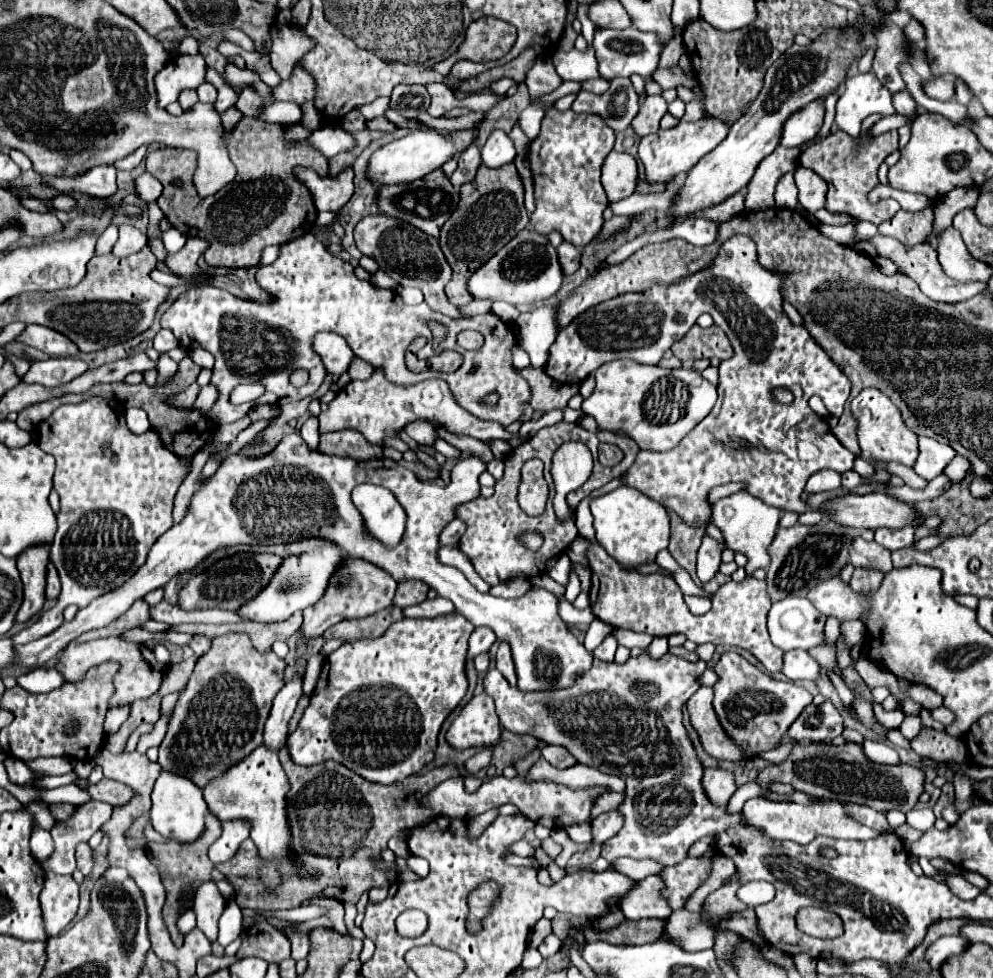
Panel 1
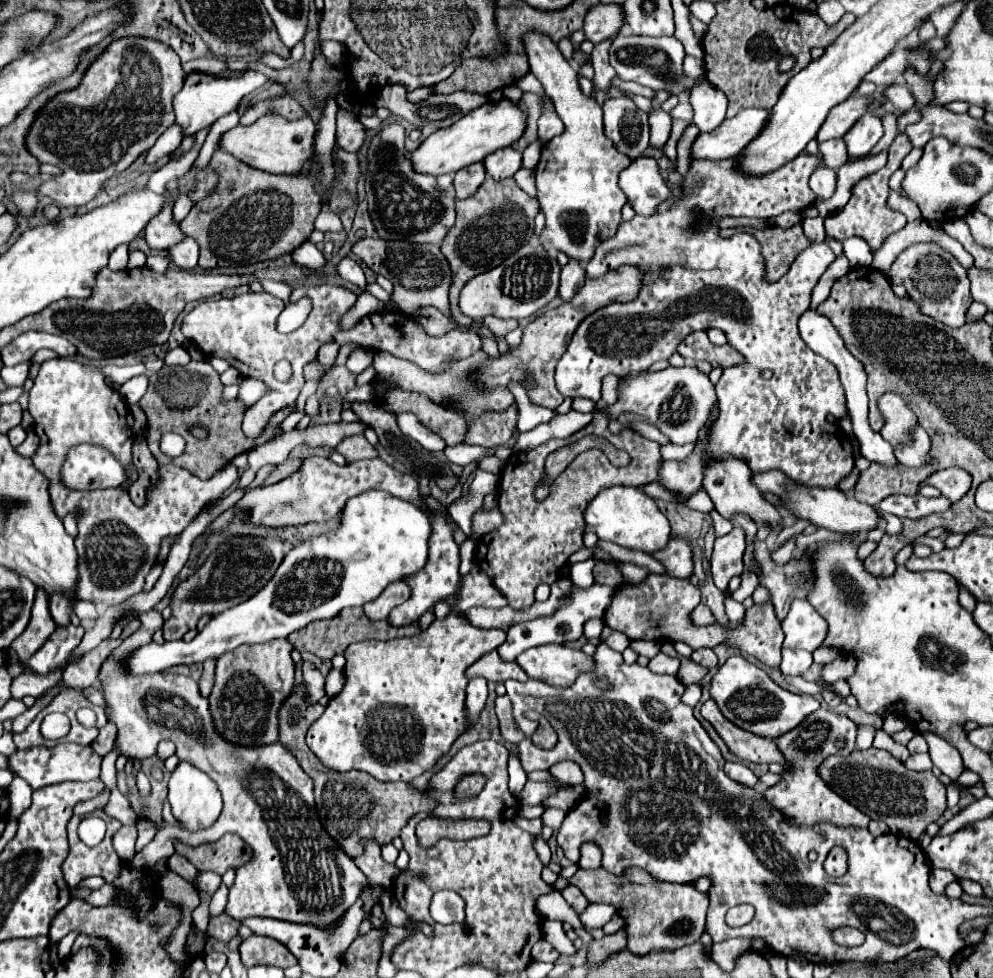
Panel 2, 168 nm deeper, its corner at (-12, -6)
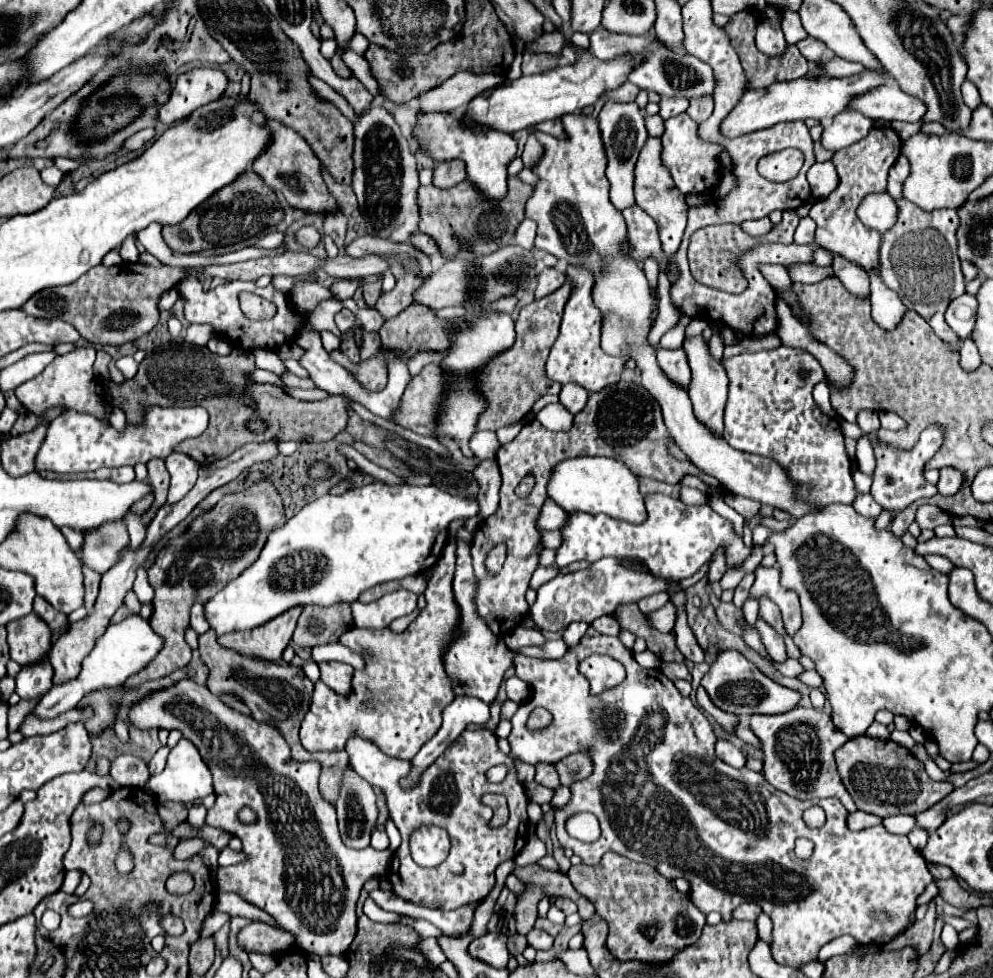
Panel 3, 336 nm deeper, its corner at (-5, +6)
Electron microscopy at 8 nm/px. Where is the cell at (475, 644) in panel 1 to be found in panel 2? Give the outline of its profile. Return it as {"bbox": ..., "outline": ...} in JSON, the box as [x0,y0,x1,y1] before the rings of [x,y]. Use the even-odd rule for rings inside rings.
{"bbox":[467,676,487,724],"outline":[[[481,676],[469,680],[469,686],[467,686],[467,710],[469,710],[471,724],[479,718],[479,712],[485,706],[485,700],[487,700],[487,680],[481,678]]]}

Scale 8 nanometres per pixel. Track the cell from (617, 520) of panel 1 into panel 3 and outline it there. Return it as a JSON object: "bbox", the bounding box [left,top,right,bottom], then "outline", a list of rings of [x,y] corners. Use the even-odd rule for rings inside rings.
{"bbox":[548,456,646,524],"outline":[[[586,456],[586,458],[570,458],[562,460],[562,464],[552,468],[548,480],[548,496],[566,512],[590,512],[590,514],[606,514],[610,518],[626,520],[632,524],[640,524],[646,520],[644,496],[638,490],[638,478],[626,468],[624,462],[614,458]]]}

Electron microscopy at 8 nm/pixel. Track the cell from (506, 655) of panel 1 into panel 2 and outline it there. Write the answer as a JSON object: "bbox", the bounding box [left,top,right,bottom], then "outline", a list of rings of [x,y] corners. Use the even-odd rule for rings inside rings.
{"bbox":[467,650,527,682],"outline":[[[495,650],[481,656],[481,660],[477,660],[477,664],[467,670],[467,678],[475,678],[477,674],[485,676],[491,682],[505,682],[511,678],[519,682],[527,680],[527,674],[517,662],[503,662]]]}

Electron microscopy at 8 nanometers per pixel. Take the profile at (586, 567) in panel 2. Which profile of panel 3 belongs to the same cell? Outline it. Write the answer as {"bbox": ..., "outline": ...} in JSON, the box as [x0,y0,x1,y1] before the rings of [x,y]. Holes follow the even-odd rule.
{"bbox":[556,492,754,580],"outline":[[[658,492],[646,494],[644,502],[648,518],[642,524],[614,520],[602,514],[592,516],[586,512],[568,512],[568,520],[560,528],[562,544],[556,550],[556,566],[564,568],[578,560],[596,562],[603,557],[615,557],[644,562],[648,572],[656,578],[682,580],[690,578],[720,548],[724,548],[728,568],[740,568],[754,550],[754,546],[748,548],[734,532],[732,524],[716,514],[708,504],[688,506],[682,500]]]}

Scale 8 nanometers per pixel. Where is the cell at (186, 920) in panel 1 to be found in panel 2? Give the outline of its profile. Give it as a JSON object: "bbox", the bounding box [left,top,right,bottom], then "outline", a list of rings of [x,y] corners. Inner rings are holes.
{"bbox":[209,884,227,918],"outline":[[[221,884],[221,888],[213,894],[211,898],[211,904],[209,904],[209,916],[215,918],[219,916],[223,910],[225,910],[225,904],[227,904],[227,886]]]}

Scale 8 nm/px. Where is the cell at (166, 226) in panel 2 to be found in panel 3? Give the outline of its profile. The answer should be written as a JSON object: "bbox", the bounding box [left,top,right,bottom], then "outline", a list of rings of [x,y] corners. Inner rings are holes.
{"bbox":[119,234,140,262],"outline":[[[131,234],[124,240],[121,248],[119,249],[119,254],[123,262],[138,262],[138,256],[140,255],[136,244],[136,234]]]}

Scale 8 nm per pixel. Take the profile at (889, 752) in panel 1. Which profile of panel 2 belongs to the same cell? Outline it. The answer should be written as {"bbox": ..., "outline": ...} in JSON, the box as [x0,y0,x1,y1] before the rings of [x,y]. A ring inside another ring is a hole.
{"bbox":[905,752,933,770],"outline":[[[926,752],[910,755],[905,762],[905,766],[909,770],[930,770],[933,767],[933,763],[928,752]]]}

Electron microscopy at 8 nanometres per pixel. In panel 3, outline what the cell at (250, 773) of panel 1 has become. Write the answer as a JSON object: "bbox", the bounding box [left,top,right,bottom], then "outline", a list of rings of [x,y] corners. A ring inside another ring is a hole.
{"bbox":[130,678,392,956],"outline":[[[188,678],[180,680],[180,682],[178,682],[176,686],[172,686],[172,688],[160,690],[160,692],[156,692],[156,694],[152,694],[152,696],[140,700],[138,704],[134,704],[134,708],[130,710],[130,720],[132,720],[132,724],[138,726],[138,728],[166,728],[166,730],[178,728],[188,740],[192,740],[192,742],[198,746],[198,750],[200,750],[204,762],[206,762],[208,768],[212,770],[216,804],[208,810],[208,824],[214,826],[214,828],[220,828],[220,830],[224,830],[224,832],[228,832],[228,834],[240,836],[240,840],[242,840],[242,844],[244,844],[244,852],[250,856],[250,858],[248,858],[246,862],[242,862],[242,864],[228,866],[228,868],[218,868],[218,870],[214,872],[214,876],[212,876],[216,888],[218,888],[220,892],[238,892],[238,896],[242,896],[246,902],[250,902],[250,904],[254,904],[254,906],[262,908],[264,912],[268,912],[268,914],[278,922],[280,928],[284,928],[286,932],[290,932],[290,934],[294,936],[296,944],[298,944],[302,950],[306,950],[306,952],[310,952],[310,954],[316,954],[316,956],[344,954],[344,952],[350,948],[350,944],[352,944],[352,940],[354,940],[354,936],[356,936],[356,912],[354,912],[354,910],[356,910],[356,900],[358,900],[358,894],[360,894],[360,890],[362,890],[362,884],[364,884],[368,878],[372,878],[372,876],[376,876],[376,874],[380,876],[380,874],[384,874],[384,872],[388,870],[392,852],[388,852],[388,850],[378,852],[378,850],[374,850],[374,848],[352,850],[352,848],[346,848],[346,846],[342,844],[342,840],[338,840],[336,810],[334,810],[334,806],[332,806],[330,802],[326,802],[326,800],[322,798],[322,794],[320,794],[320,790],[318,790],[318,778],[320,778],[320,768],[322,768],[320,762],[296,762],[296,760],[292,762],[290,748],[288,748],[284,736],[280,734],[280,730],[278,730],[276,726],[266,724],[266,722],[256,722],[252,716],[242,714],[242,712],[238,712],[238,710],[226,706],[226,704],[224,704],[218,696],[214,696],[206,686],[198,686],[194,680],[188,680]],[[244,806],[250,806],[250,808],[256,810],[256,814],[258,814],[258,822],[256,822],[256,824],[246,826],[246,824],[240,824],[240,822],[238,822],[238,810],[244,808]]]}

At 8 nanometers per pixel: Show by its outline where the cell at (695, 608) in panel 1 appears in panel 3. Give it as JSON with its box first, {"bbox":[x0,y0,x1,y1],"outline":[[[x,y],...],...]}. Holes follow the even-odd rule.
{"bbox":[644,602,674,632],"outline":[[[668,602],[660,610],[654,610],[650,614],[644,614],[648,624],[658,632],[672,632],[674,628],[674,606]]]}

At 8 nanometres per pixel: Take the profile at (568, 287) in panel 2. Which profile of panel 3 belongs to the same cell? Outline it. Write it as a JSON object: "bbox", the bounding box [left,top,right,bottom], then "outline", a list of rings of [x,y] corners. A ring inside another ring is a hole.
{"bbox":[534,268,566,300],"outline":[[[544,268],[544,270],[538,274],[538,286],[536,286],[536,290],[534,290],[534,298],[540,300],[540,298],[552,294],[552,292],[558,290],[564,282],[566,282],[566,274],[558,272],[556,268]]]}

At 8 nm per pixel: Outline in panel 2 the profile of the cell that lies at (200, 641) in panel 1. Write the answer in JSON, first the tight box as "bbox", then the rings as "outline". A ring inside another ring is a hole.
{"bbox":[127,490,431,672],"outline":[[[369,490],[353,496],[345,506],[337,530],[291,548],[273,580],[269,580],[257,596],[237,608],[213,616],[191,642],[171,640],[165,644],[151,642],[141,646],[127,660],[129,672],[161,672],[175,664],[195,664],[205,662],[207,658],[217,660],[239,644],[287,638],[291,632],[305,628],[309,622],[333,618],[349,606],[363,606],[365,602],[377,598],[387,584],[403,580],[425,566],[429,534],[431,524],[421,508],[415,508],[413,504],[383,490]]]}

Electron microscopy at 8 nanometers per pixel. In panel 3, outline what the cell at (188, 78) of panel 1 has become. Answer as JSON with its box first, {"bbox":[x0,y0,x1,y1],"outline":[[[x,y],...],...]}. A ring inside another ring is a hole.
{"bbox":[160,68,228,124],"outline":[[[194,68],[178,76],[170,100],[160,106],[160,120],[176,124],[192,110],[218,100],[228,86],[228,78],[220,68]]]}

